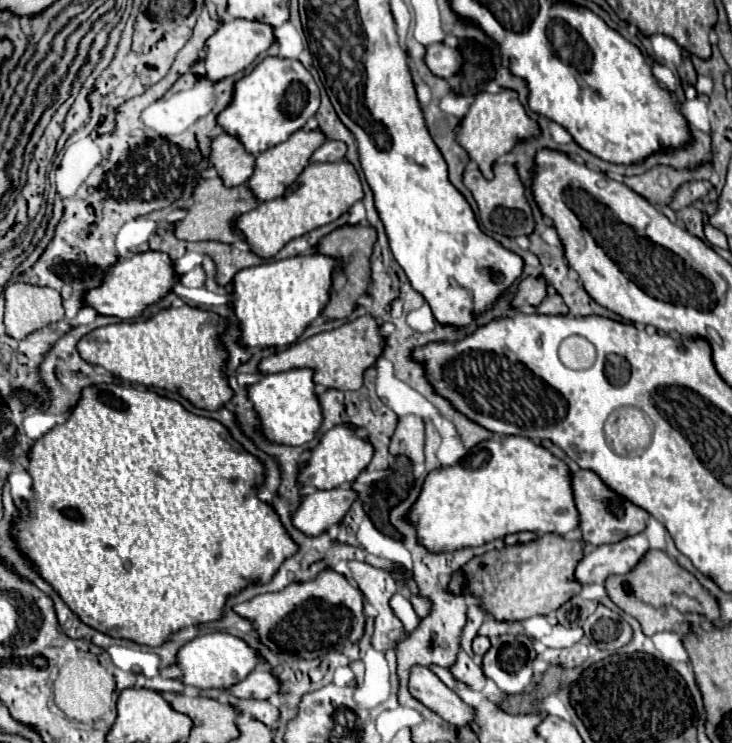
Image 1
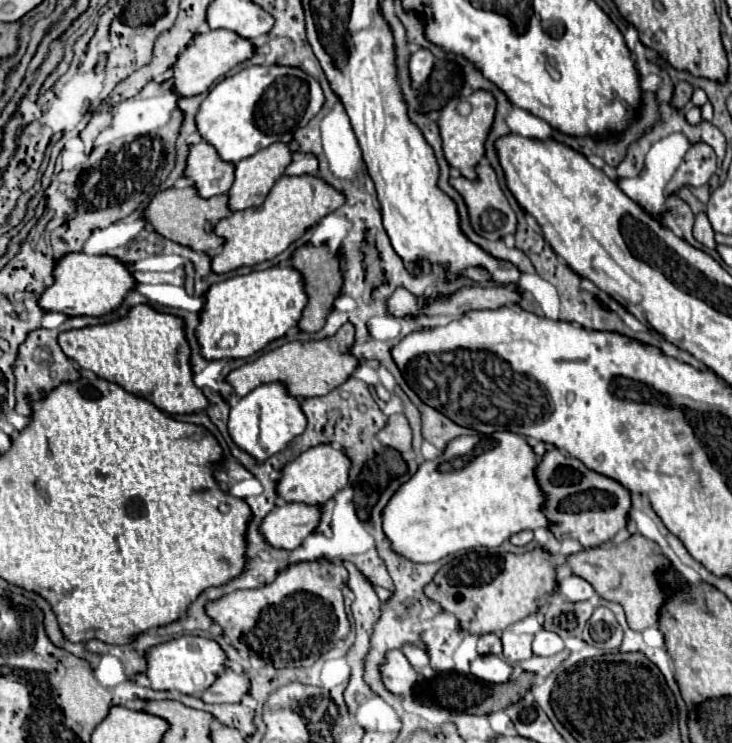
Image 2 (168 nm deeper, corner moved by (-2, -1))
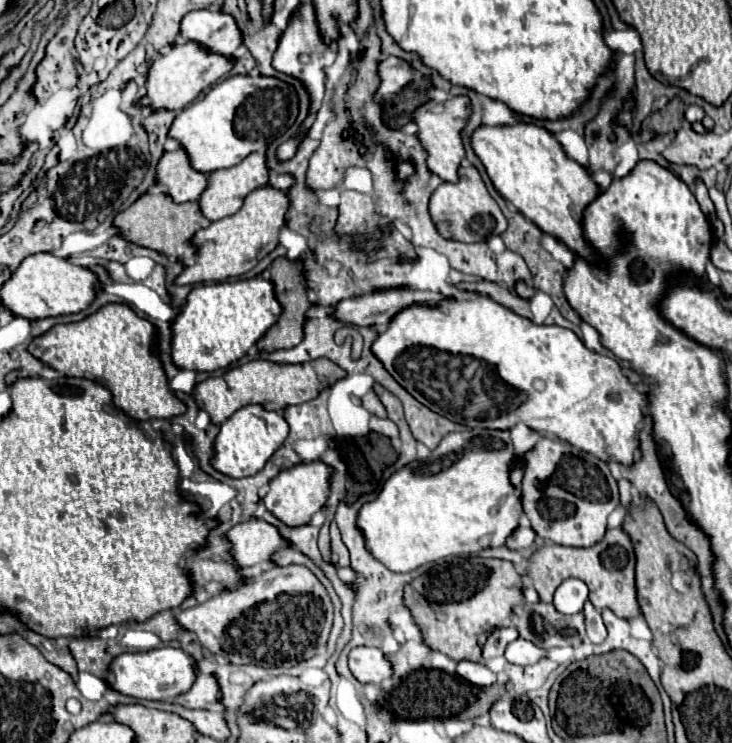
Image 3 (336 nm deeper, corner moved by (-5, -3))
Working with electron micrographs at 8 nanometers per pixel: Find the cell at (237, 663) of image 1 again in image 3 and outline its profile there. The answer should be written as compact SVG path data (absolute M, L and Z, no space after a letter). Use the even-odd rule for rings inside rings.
M173 646L153 648L147 652L121 654L113 660L111 678L109 678L111 686L121 694L133 698L147 698L147 700L165 700L165 702L175 702L179 694L189 692L195 680L197 680L195 658L189 656L185 650Z

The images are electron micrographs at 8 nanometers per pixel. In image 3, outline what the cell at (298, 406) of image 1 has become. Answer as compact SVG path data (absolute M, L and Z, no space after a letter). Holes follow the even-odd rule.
M247 404L221 424L221 430L215 440L213 466L231 478L253 476L283 446L287 434L289 434L289 424L279 412L265 410L261 404Z

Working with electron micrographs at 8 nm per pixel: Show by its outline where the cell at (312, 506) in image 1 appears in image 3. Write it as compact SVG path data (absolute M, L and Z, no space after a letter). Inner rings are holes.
M259 518L237 524L227 532L227 538L233 544L233 556L241 568L267 562L275 552L289 546L289 540L279 534L277 526Z

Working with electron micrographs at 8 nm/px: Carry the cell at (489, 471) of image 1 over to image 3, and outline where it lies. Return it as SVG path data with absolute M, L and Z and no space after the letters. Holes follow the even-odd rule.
M475 428L467 432L451 432L431 452L427 462L415 460L397 470L383 486L375 502L365 504L359 512L359 528L365 534L369 552L393 572L411 572L423 564L445 556L479 552L483 548L503 546L505 540L519 528L521 492L509 480L515 460L509 432Z

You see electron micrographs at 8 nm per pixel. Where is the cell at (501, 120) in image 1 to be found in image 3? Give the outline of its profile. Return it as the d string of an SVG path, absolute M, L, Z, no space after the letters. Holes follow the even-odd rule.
M455 96L455 98L441 102L441 104L427 102L421 108L417 108L413 114L413 120L419 126L417 134L429 152L427 164L445 182L459 182L459 166L465 160L463 130L469 122L469 114L471 114L471 100L467 96Z

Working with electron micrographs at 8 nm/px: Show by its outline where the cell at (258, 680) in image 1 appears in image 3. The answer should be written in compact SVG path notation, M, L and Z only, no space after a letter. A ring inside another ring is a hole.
M199 674L199 680L191 686L191 692L185 692L177 698L177 702L185 708L205 708L221 700L221 686L215 674Z

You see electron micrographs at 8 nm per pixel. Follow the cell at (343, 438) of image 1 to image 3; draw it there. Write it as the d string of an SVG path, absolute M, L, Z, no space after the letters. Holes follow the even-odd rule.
M313 460L313 462L305 462L305 464L291 466L287 470L281 470L271 480L269 492L263 496L263 504L287 526L307 524L311 516L327 504L329 490L331 490L331 474L333 474L333 468L321 460Z

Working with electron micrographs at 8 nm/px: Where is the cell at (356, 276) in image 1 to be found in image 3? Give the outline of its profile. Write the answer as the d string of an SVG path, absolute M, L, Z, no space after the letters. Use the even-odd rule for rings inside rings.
M281 256L277 258L271 266L271 280L275 284L275 294L279 296L279 302L283 304L283 316L277 320L277 324L271 328L271 332L267 332L267 336L263 336L263 340L259 340L259 346L267 352L279 350L279 348L293 348L303 340L303 328L307 322L307 310L311 308L311 302L307 298L307 284L305 284L305 274L301 270L301 266L297 268L293 264L293 260Z

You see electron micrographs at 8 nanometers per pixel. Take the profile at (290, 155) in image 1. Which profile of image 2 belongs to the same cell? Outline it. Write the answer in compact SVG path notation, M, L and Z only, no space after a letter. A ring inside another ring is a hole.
M276 142L254 156L236 162L234 182L228 190L228 208L236 212L260 206L290 162L292 150L284 142Z

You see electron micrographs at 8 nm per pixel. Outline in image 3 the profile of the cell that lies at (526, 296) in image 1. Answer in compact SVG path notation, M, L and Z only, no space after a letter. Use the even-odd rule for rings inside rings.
M393 288L393 290L379 290L379 292L371 292L371 294L363 294L363 296L355 296L351 300L341 300L335 306L335 318L353 326L375 326L375 328L383 328L387 326L401 310L413 306L413 304L421 304L421 306L437 306L439 300L445 300L451 296L445 296L441 292L421 292L421 290L411 290L411 288Z

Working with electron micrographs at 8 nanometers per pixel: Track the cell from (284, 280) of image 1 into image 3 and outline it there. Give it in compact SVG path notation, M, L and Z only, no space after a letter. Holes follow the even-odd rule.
M267 278L195 286L173 320L173 362L185 370L213 372L241 360L279 320L283 308Z

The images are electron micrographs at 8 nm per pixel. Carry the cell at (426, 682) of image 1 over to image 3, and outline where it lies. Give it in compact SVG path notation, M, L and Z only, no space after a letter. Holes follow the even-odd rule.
M353 648L349 652L349 668L363 684L381 684L393 676L393 664L379 648Z

